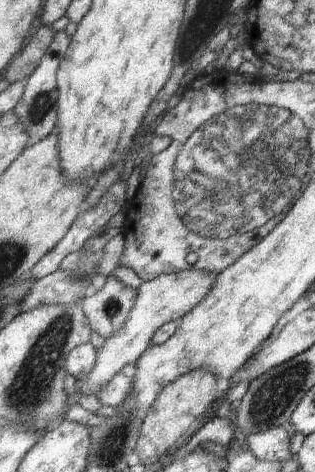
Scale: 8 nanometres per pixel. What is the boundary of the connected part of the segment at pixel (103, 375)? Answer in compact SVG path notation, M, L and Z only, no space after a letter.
M191 269L190 271L175 271L171 274L164 274L152 281L140 284L137 289L136 307L132 309L128 323L116 335L112 335L112 339L105 339L103 346L97 351L96 367L92 369L92 373L88 375L86 381L77 381L77 391L68 399L69 405L78 403L80 397L84 397L84 395L97 396L124 367L128 364L136 364L152 345L156 331L165 323L181 319L188 311L194 310L211 291L211 287L215 285L218 277L216 271L206 273L200 269L198 271Z

